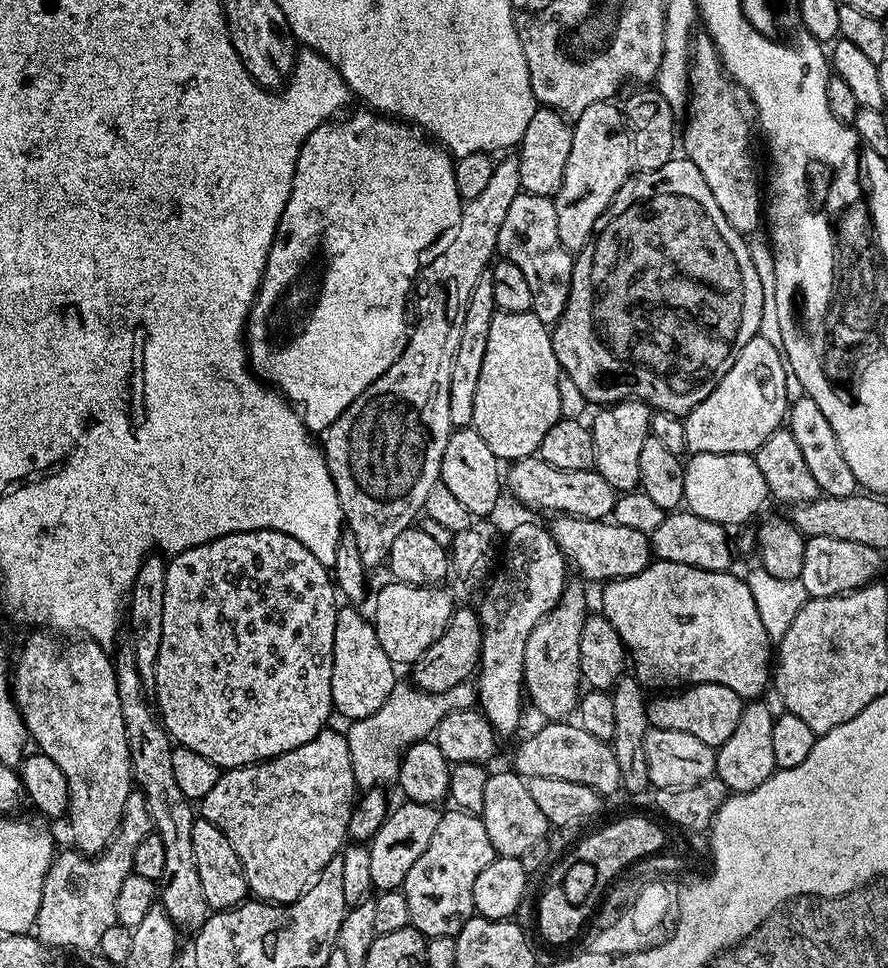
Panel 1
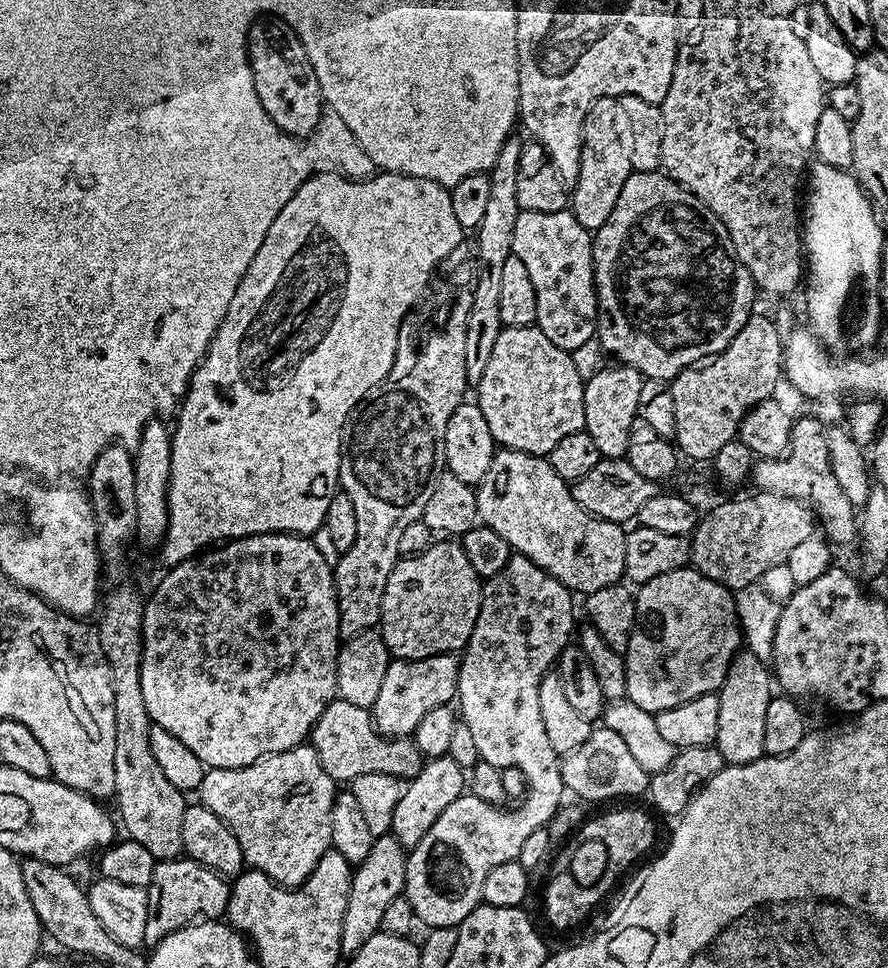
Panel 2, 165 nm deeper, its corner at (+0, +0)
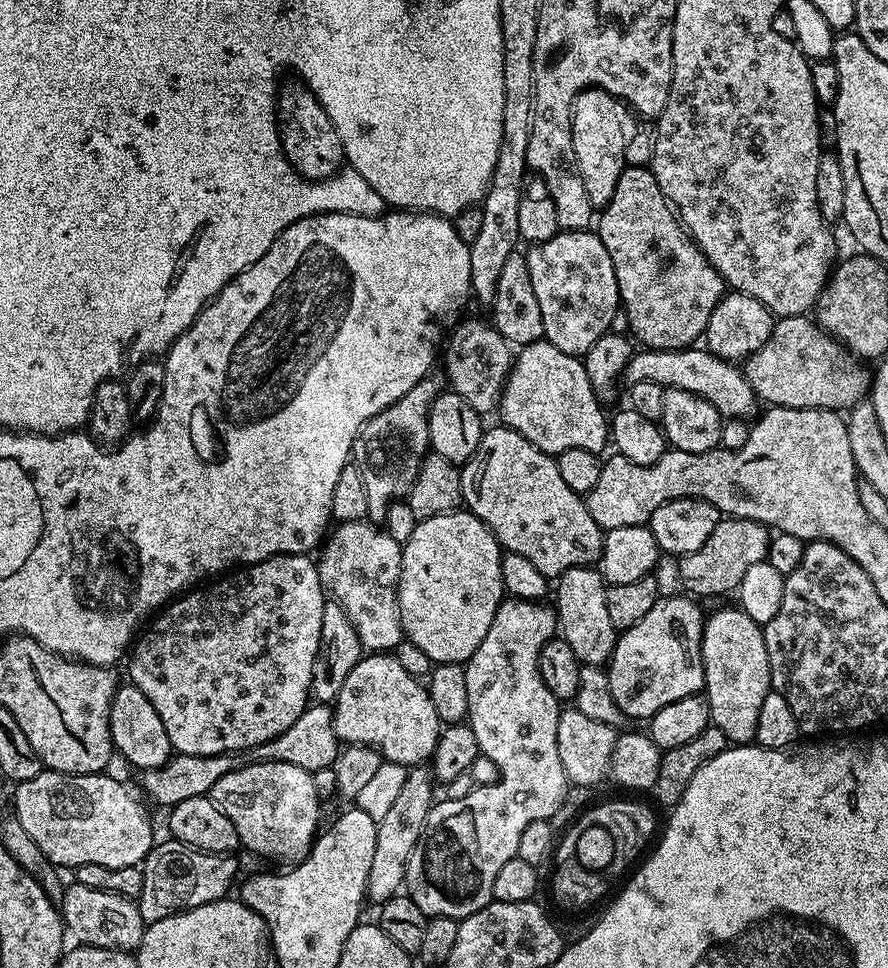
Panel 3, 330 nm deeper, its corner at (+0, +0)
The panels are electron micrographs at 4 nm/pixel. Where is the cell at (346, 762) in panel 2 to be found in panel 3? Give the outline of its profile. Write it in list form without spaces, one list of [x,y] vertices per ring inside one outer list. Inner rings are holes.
[[[319,702],[309,703],[304,713],[296,719],[287,730],[282,730],[278,738],[270,738],[270,742],[262,742],[258,746],[248,748],[239,754],[223,756],[182,756],[173,755],[160,768],[149,768],[143,773],[140,784],[144,792],[156,804],[165,804],[170,810],[178,802],[186,802],[186,798],[207,796],[212,791],[214,782],[235,768],[243,768],[245,764],[257,762],[290,762],[294,766],[302,766],[302,770],[314,773],[323,768],[331,768],[336,763],[338,741],[332,725],[332,708]]]

